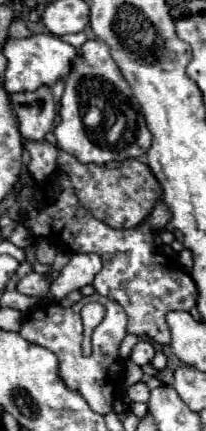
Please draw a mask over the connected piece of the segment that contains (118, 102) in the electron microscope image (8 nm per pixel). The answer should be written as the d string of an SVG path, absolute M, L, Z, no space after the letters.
M87 41L79 49L81 57L75 59L73 71L65 79L65 93L61 99L61 123L53 135L59 149L67 151L81 163L109 165L129 157L147 153L149 129L141 115L141 107L129 85L125 83L117 63L109 55L109 47L101 41Z

